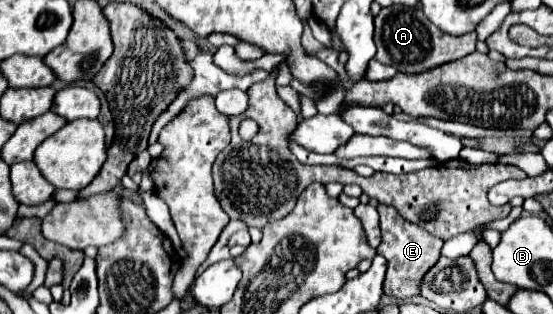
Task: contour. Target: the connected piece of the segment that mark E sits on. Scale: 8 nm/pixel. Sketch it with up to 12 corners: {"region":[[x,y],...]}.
{"region":[[379,204],[383,292],[419,294],[443,242]]}

